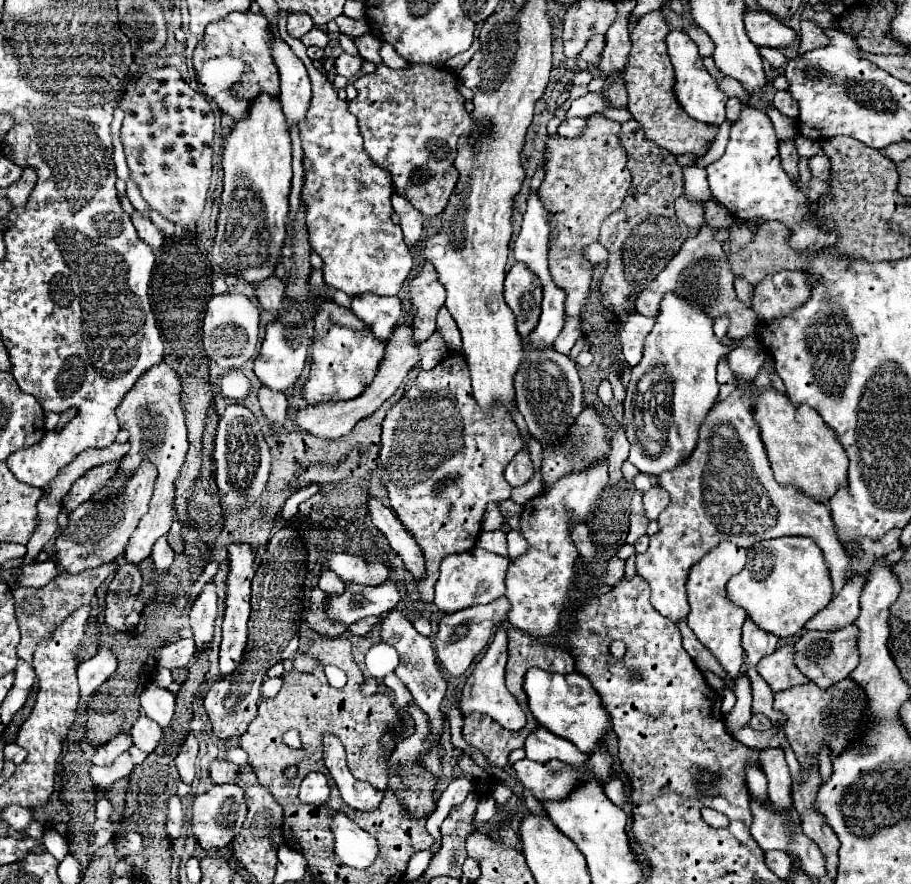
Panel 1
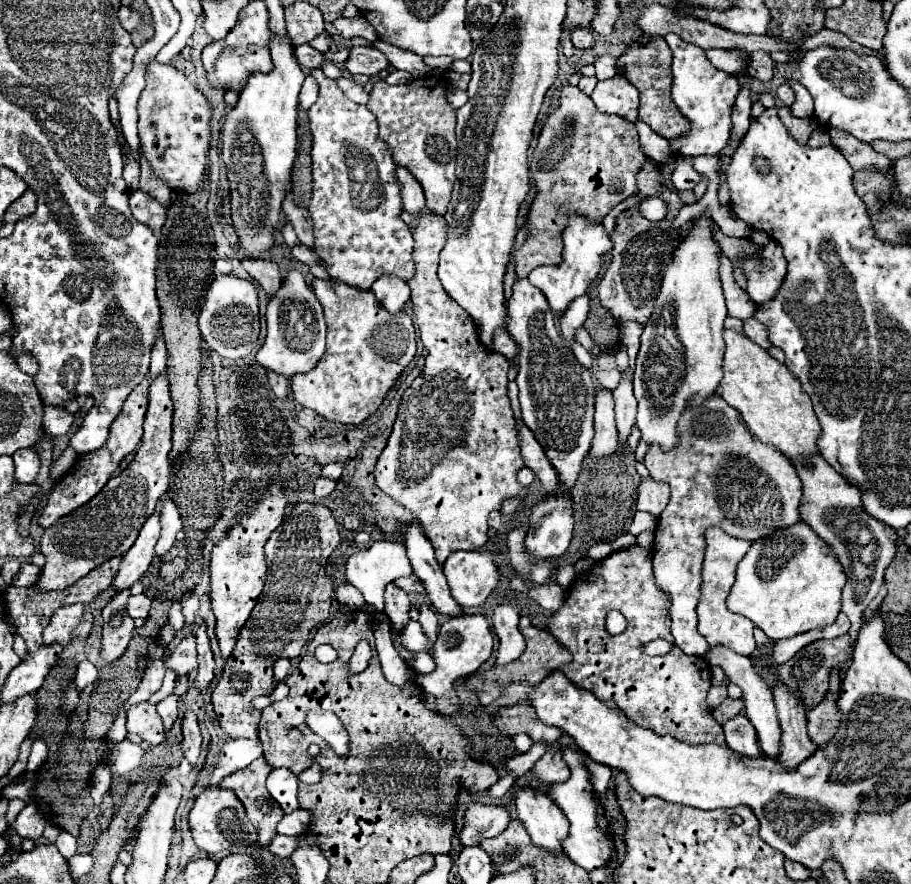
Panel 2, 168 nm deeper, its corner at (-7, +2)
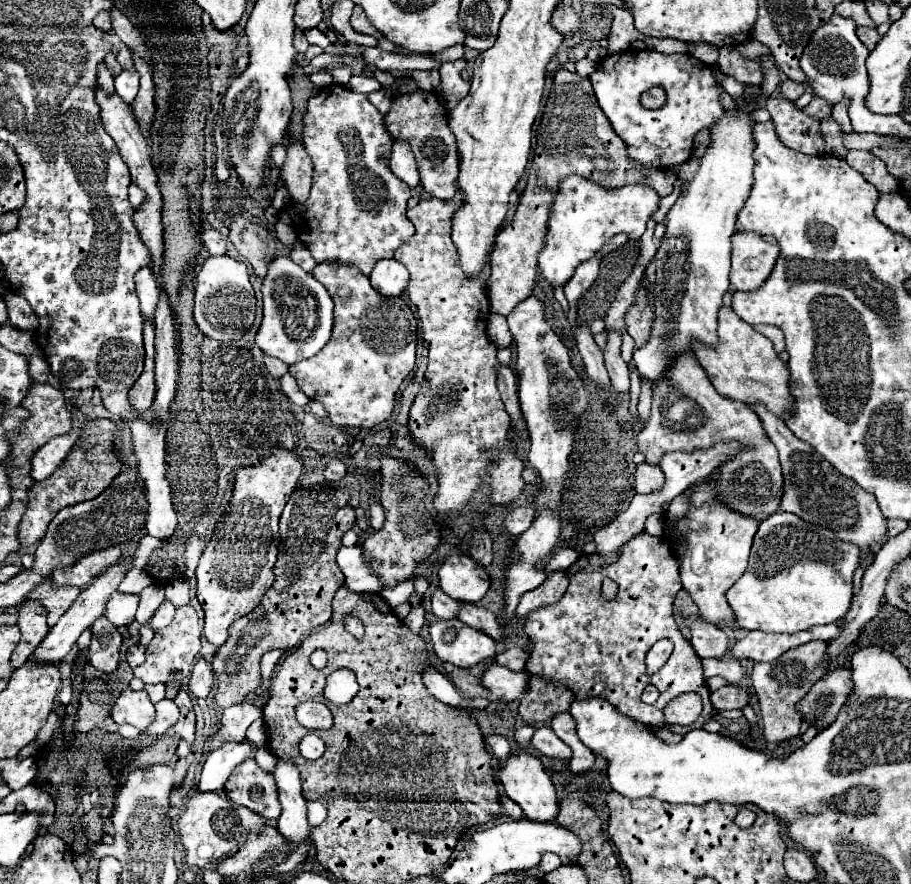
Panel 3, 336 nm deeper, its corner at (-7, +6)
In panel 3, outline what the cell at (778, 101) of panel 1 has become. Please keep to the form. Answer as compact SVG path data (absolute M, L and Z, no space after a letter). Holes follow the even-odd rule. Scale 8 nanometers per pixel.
M786 79L786 81L782 81L780 89L782 89L782 93L784 93L786 99L796 101L806 91L806 85L804 83L798 83L798 81L792 81L792 79Z

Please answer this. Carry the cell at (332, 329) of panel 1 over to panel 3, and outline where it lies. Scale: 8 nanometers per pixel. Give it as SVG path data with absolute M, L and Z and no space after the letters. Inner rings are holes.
M324 261L314 267L314 277L328 289L334 301L334 329L328 345L312 359L298 361L290 367L290 375L306 397L320 401L334 425L372 429L392 417L396 405L396 393L402 381L414 369L416 359L416 317L402 297L384 297L376 293L368 281L368 275L360 273L354 265L338 261Z

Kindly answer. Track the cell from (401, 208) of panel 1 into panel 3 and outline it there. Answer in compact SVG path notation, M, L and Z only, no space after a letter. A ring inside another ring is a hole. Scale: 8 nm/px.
M396 141L392 145L392 157L390 157L390 169L392 173L408 183L412 189L418 187L420 177L418 177L418 167L414 161L414 155L410 151L410 145L406 141Z

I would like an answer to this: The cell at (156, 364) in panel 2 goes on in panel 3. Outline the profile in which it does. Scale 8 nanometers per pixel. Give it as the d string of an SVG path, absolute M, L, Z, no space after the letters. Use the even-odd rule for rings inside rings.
M142 267L134 281L136 281L138 299L140 299L140 305L142 305L142 315L146 319L154 319L154 311L156 311L156 303L158 303L158 287L156 287L152 269Z

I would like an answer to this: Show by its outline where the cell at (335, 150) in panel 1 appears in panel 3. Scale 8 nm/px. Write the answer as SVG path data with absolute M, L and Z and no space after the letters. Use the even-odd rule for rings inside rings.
M330 85L308 101L302 139L314 163L314 177L308 199L296 203L294 215L290 215L296 235L310 249L316 263L340 261L356 265L364 275L370 275L380 259L392 257L394 251L414 235L414 225L406 217L406 203L412 191L390 171L392 137L384 129L382 115L366 95L354 93L342 85Z

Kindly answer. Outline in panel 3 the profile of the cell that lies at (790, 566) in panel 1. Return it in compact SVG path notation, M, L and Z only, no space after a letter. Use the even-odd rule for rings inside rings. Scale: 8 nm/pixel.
M778 511L774 513L772 517L764 519L758 527L758 533L754 535L754 545L752 545L752 553L750 553L750 563L744 571L744 575L728 589L726 597L728 597L728 605L732 607L734 611L734 617L736 617L736 623L740 629L746 629L746 631L754 631L754 629L760 629L764 633L796 633L796 631L804 631L804 629L810 629L814 625L828 625L828 623L836 623L840 621L846 611L848 611L848 605L850 605L850 599L852 599L852 573L854 569L858 567L858 561L860 561L860 549L858 545L852 545L852 543L846 543L846 541L840 541L836 537L836 533L832 533L832 529L826 529L826 527L820 527L820 525L814 525L814 523L808 523L800 517L796 517L794 513L784 513L784 511Z

